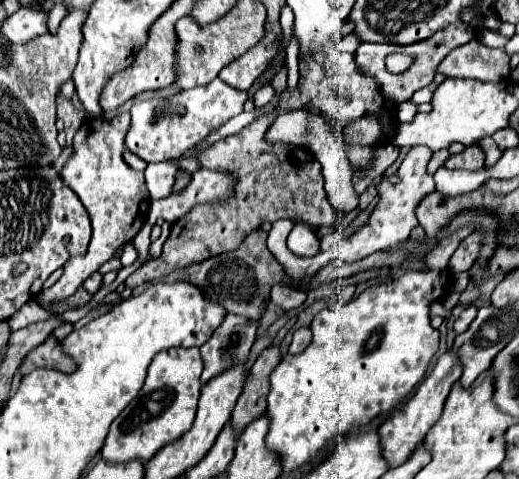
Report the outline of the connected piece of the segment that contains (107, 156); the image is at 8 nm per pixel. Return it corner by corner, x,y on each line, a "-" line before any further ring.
123,111
119,115
115,115
113,119
103,119
103,117
97,117
97,119
89,119
75,135
73,139
73,153
71,157
67,159
63,171
61,171
61,177
63,181
79,195
81,203
85,205
89,217
91,217
91,225
93,225
93,237
91,237
91,243
89,243
89,249
83,257
71,257
65,265
63,265
63,275
61,279
47,291
41,291
41,299
45,303
51,303
51,301
57,301
57,299
67,299
71,297
79,287
81,283
91,275
95,273
105,261
113,259
115,251
125,245
127,241
131,241
137,231
143,227
145,223
145,217
147,217
147,209
149,209
149,191
145,187
145,177
143,173
137,173
133,171
123,159
123,151
125,151
125,133
127,133
127,127
129,127
129,113

